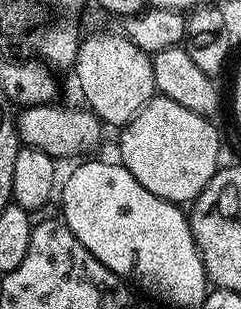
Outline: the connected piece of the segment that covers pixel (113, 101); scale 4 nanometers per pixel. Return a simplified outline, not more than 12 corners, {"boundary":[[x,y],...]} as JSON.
{"boundary":[[85,35],[75,72],[102,124],[124,128],[154,98],[150,52]]}

